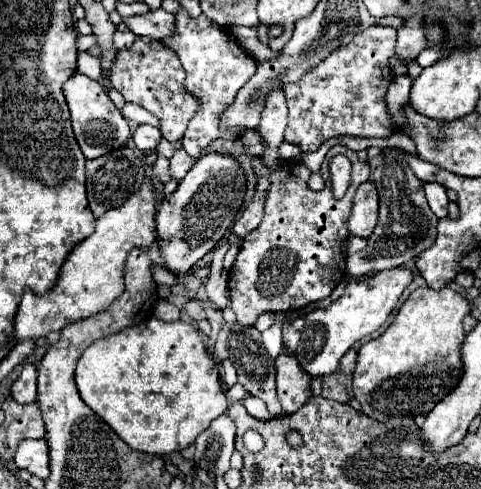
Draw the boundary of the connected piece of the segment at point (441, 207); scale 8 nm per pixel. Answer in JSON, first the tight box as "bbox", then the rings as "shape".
{"bbox":[424,183,450,219],"shape":[[[426,183],[424,191],[426,191],[426,199],[430,203],[432,213],[438,219],[444,219],[448,215],[448,203],[450,203],[448,195],[446,195],[446,189],[442,185],[436,185],[436,183]]]}

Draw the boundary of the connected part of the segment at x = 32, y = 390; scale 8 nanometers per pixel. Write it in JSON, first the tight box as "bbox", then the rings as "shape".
{"bbox":[12,363,36,403],"shape":[[[26,363],[20,377],[12,385],[12,397],[18,403],[30,403],[36,399],[36,363]]]}

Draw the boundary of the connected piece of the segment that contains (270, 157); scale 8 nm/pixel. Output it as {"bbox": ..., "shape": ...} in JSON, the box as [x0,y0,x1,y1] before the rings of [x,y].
{"bbox":[258,91,288,169],"shape":[[[272,91],[270,97],[266,99],[266,113],[262,115],[262,121],[258,125],[258,131],[262,133],[262,137],[268,143],[268,149],[264,151],[264,159],[266,165],[272,163],[272,169],[276,167],[278,161],[284,161],[278,153],[278,145],[284,139],[284,129],[286,129],[286,117],[288,117],[288,109],[286,109],[286,99],[282,91]]]}

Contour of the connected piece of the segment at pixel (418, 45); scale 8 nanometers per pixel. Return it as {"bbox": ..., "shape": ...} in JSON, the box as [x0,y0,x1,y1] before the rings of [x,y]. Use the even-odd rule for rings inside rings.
{"bbox":[396,17,426,61],"shape":[[[420,17],[404,19],[404,27],[398,29],[398,43],[396,43],[398,59],[406,61],[410,57],[418,57],[418,53],[424,49],[426,49],[426,39]]]}

